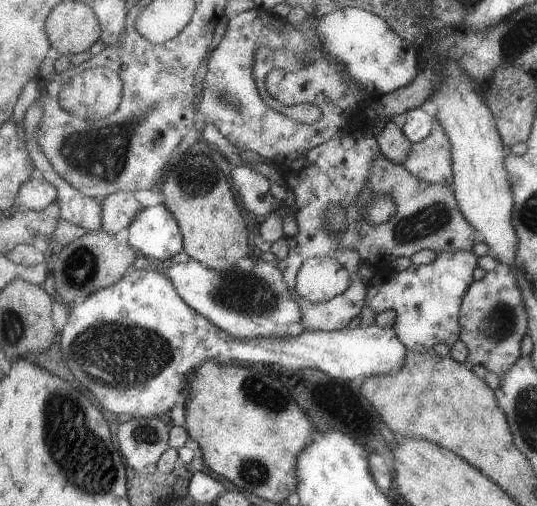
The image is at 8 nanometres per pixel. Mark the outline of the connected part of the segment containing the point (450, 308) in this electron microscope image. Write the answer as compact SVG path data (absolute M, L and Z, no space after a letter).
M443 251L438 252L438 257L429 264L412 264L406 271L394 272L388 279L374 278L368 284L365 305L368 305L375 314L385 311L396 312L396 324L398 337L406 345L409 351L416 353L428 353L435 349L436 345L446 343L452 347L461 340L461 309L466 292L474 282L474 271L479 266L478 255L469 251Z

